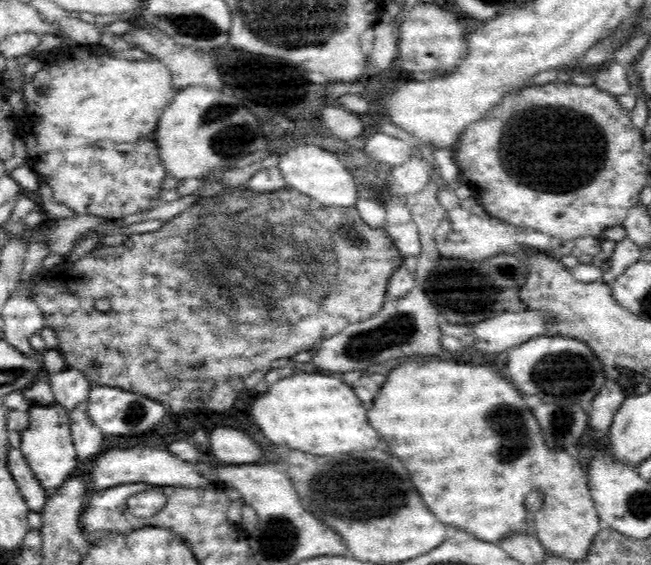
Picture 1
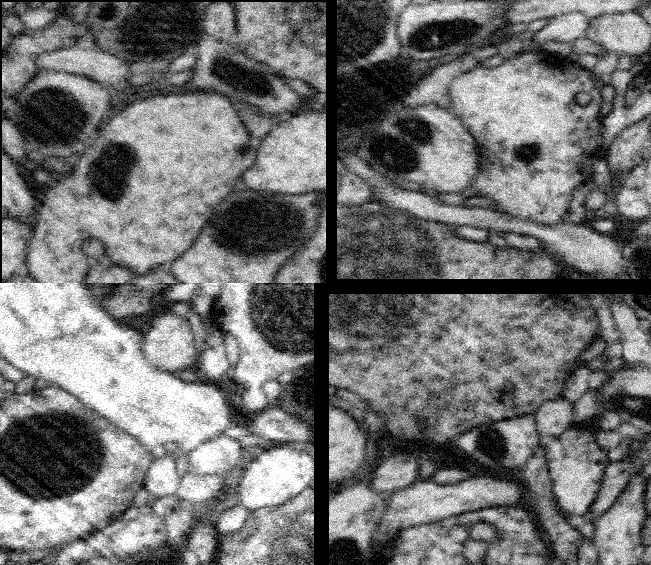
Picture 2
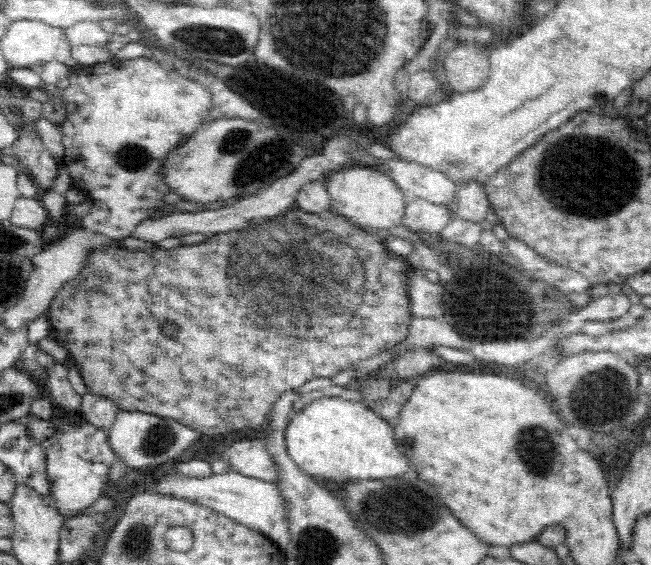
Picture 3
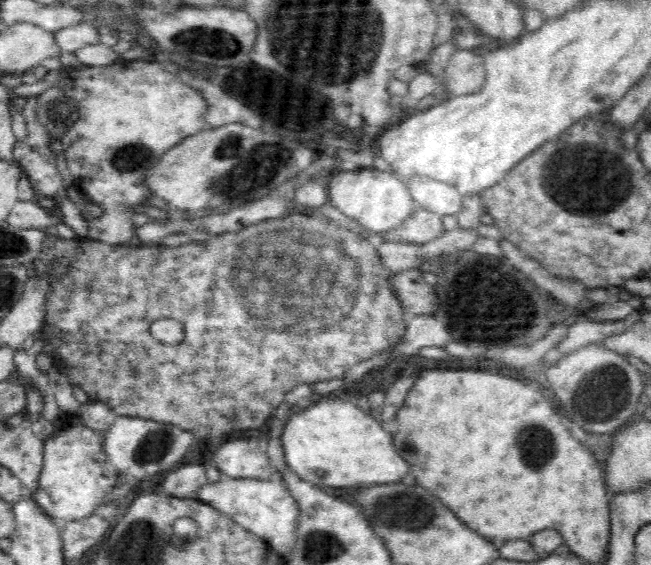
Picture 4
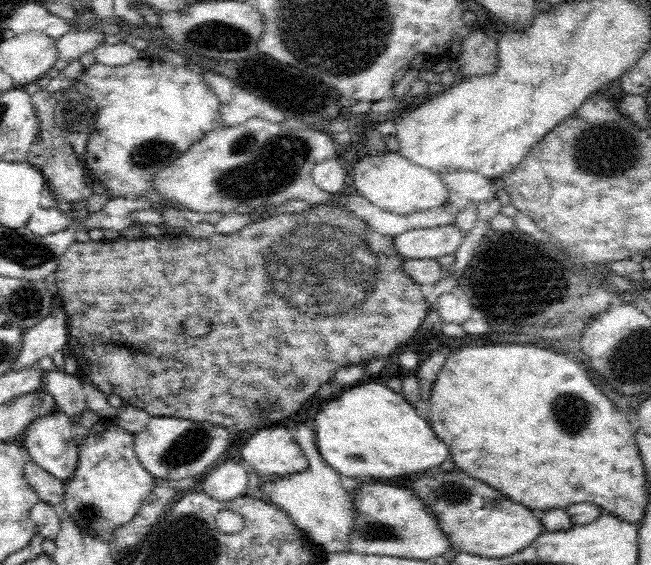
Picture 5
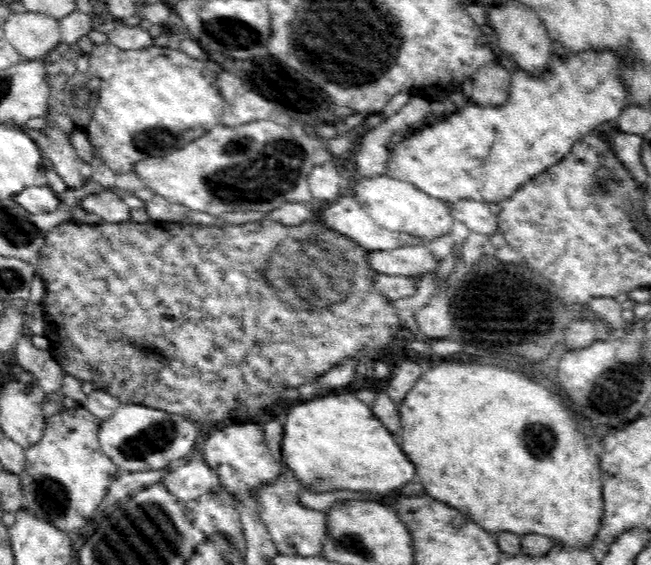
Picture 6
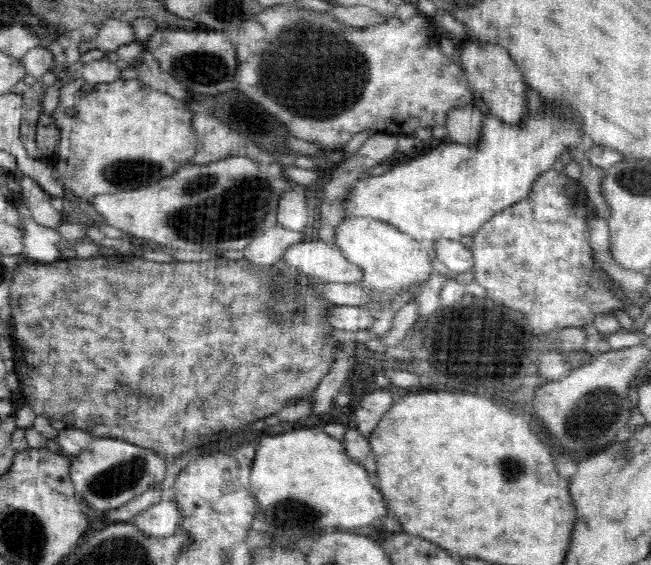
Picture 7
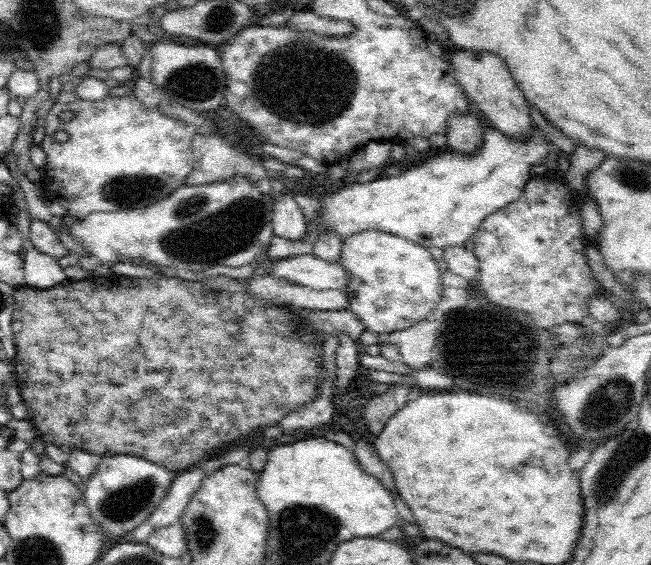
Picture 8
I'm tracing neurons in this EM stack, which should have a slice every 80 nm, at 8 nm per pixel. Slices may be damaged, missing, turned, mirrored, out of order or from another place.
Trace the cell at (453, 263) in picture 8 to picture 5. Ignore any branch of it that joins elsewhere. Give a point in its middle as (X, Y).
(469, 184)

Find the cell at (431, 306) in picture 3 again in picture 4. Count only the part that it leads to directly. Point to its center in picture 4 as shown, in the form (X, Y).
(420, 298)

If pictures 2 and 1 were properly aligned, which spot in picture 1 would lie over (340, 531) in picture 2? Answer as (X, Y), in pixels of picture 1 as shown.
(283, 505)

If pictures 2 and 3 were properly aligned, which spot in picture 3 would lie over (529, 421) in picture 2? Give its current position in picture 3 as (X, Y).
(124, 410)

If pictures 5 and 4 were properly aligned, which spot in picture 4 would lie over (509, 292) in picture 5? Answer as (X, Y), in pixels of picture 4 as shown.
(480, 317)

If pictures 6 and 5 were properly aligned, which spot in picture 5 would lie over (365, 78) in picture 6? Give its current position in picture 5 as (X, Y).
(355, 70)

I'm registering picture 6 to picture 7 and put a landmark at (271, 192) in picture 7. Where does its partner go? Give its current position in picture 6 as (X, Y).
(299, 160)

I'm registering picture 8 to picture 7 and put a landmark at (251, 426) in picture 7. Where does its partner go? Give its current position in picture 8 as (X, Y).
(262, 436)

